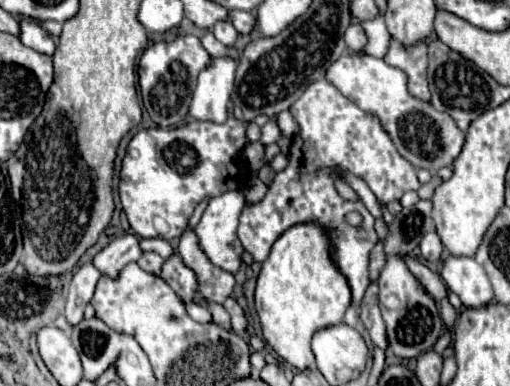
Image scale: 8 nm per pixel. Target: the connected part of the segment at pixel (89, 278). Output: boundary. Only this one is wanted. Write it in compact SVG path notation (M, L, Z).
M84 263L74 273L72 283L70 283L68 301L66 301L66 311L64 311L64 315L72 327L84 319L84 307L90 303L98 279L100 279L100 271L92 263Z

